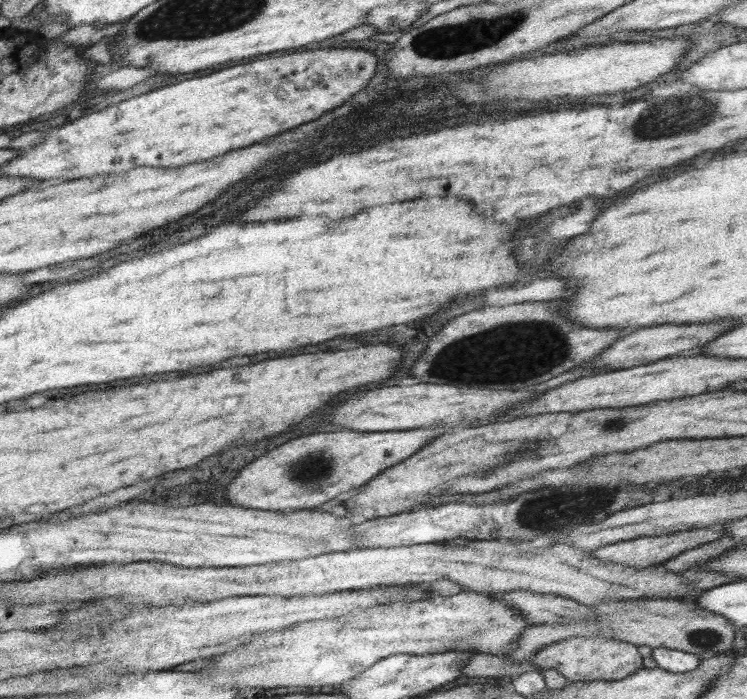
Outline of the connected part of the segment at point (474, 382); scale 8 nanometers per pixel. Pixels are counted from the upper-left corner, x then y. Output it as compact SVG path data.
M552 300L552 302L522 302L522 304L508 304L508 306L486 306L480 310L472 310L468 314L462 314L450 320L448 326L444 326L440 334L432 342L428 342L428 348L420 354L418 362L412 368L412 376L420 378L422 382L432 382L432 384L448 382L446 366L448 366L448 344L450 344L450 384L452 386L517 391L532 386L532 384L546 382L562 372L573 370L575 366L581 366L583 362L590 362L619 339L618 330L612 330L612 328L592 330L586 326L568 322L566 318L558 314L558 308L560 308L560 300Z

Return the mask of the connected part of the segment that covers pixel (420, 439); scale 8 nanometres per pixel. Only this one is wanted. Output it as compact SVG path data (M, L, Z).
M445 426L438 428L418 428L398 430L389 433L324 432L308 434L286 442L266 456L256 458L245 465L240 473L226 486L226 497L230 505L251 509L284 511L300 510L320 506L342 492L351 491L370 479L399 464L405 458L416 454L422 444L436 432L444 432Z

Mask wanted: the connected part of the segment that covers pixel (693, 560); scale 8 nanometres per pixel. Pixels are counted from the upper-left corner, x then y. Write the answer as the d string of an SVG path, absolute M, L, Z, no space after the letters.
M724 536L724 538L719 541L709 542L708 544L685 550L669 558L666 562L663 562L663 567L680 573L688 569L694 569L697 564L701 564L701 562L705 562L705 560L716 558L727 552L730 544L731 541L729 538Z

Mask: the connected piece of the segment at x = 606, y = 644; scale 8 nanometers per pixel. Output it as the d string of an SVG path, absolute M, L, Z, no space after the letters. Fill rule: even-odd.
M604 637L567 638L544 646L538 653L532 655L528 662L538 667L538 670L556 670L572 682L618 680L643 668L643 658L636 645Z

